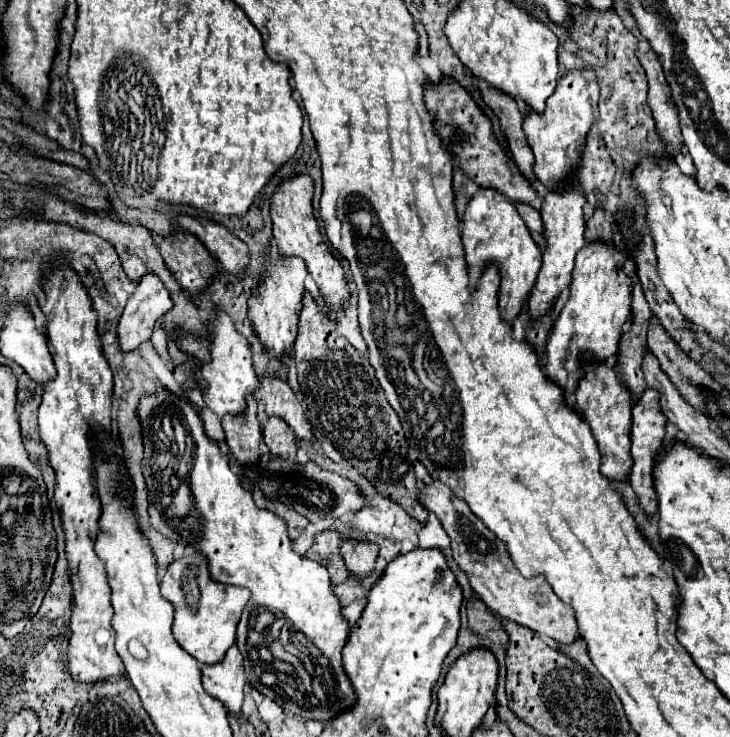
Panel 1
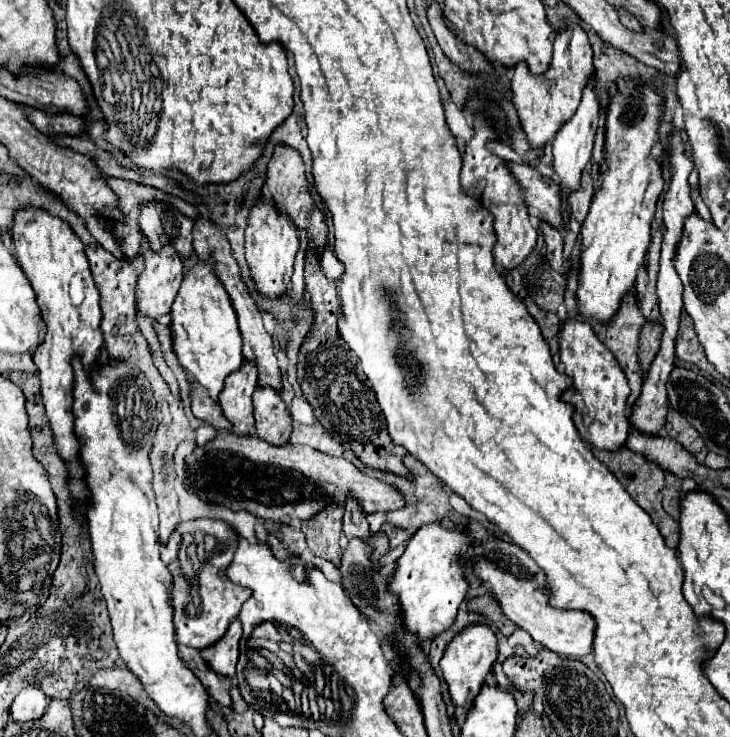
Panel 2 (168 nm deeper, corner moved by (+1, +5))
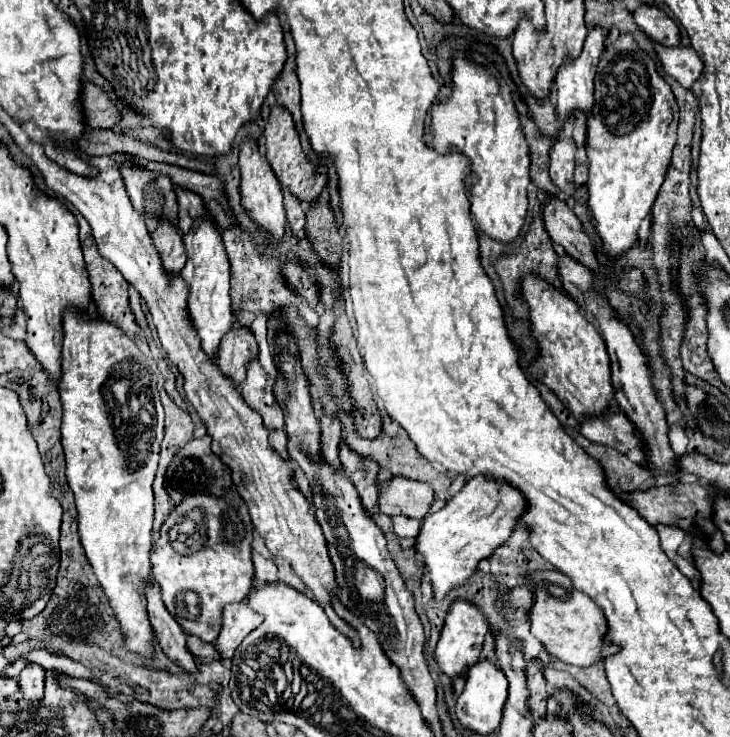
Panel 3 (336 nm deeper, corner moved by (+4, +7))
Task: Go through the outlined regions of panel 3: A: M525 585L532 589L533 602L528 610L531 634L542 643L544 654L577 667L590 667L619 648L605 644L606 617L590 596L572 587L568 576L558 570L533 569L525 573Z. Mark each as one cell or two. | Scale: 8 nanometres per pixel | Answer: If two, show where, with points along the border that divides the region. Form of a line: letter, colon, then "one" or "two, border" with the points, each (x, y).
A: one

